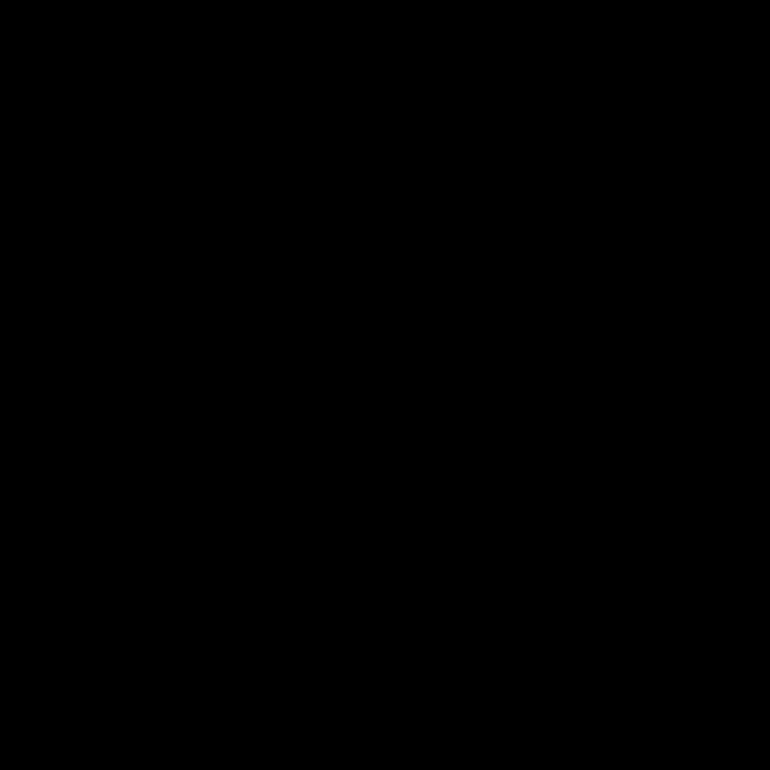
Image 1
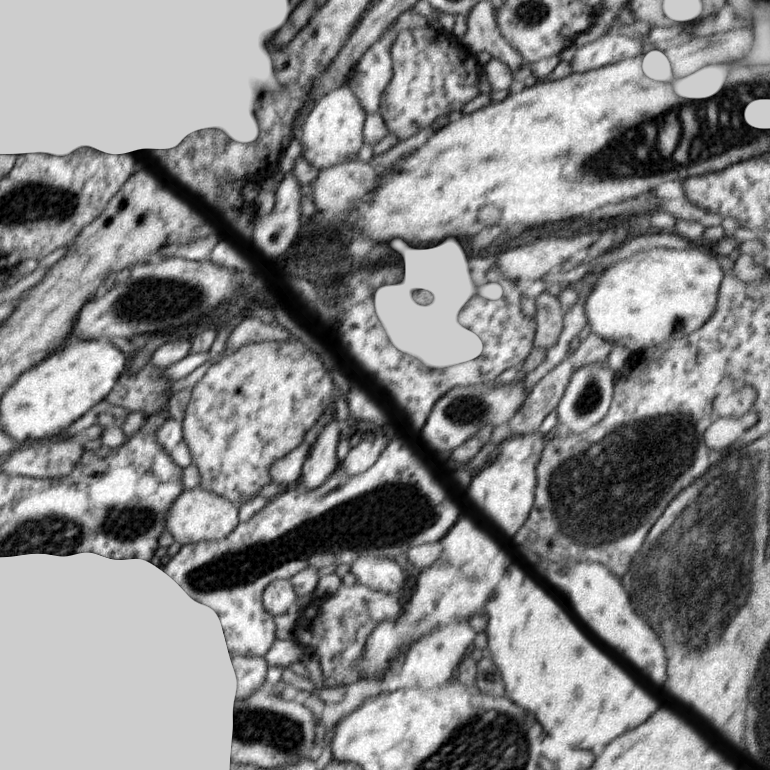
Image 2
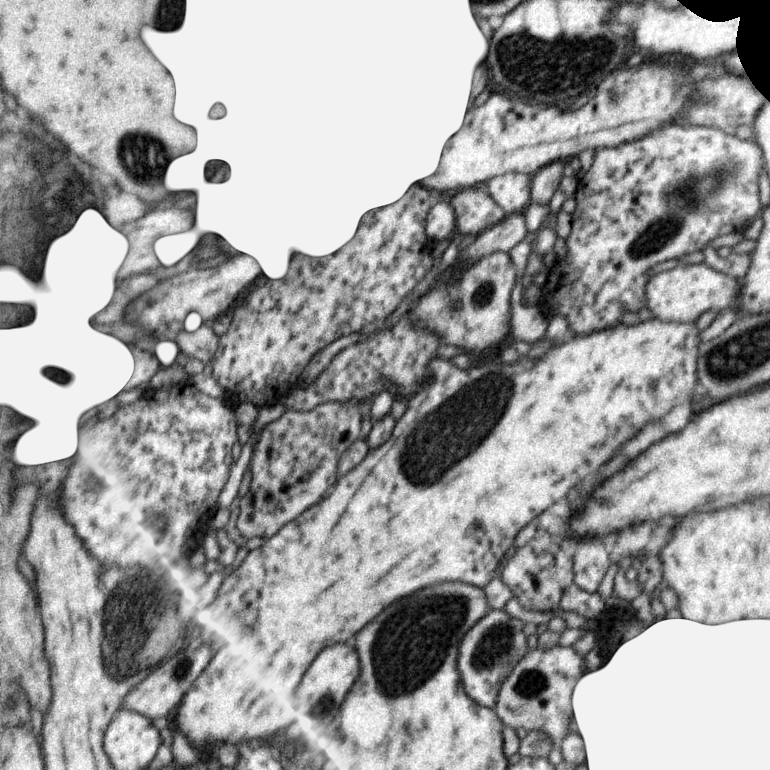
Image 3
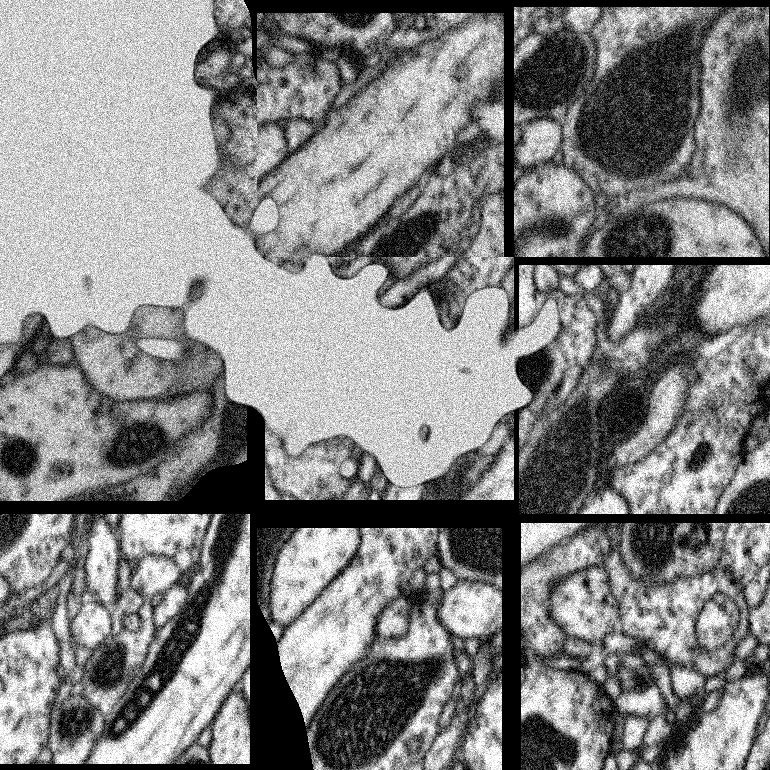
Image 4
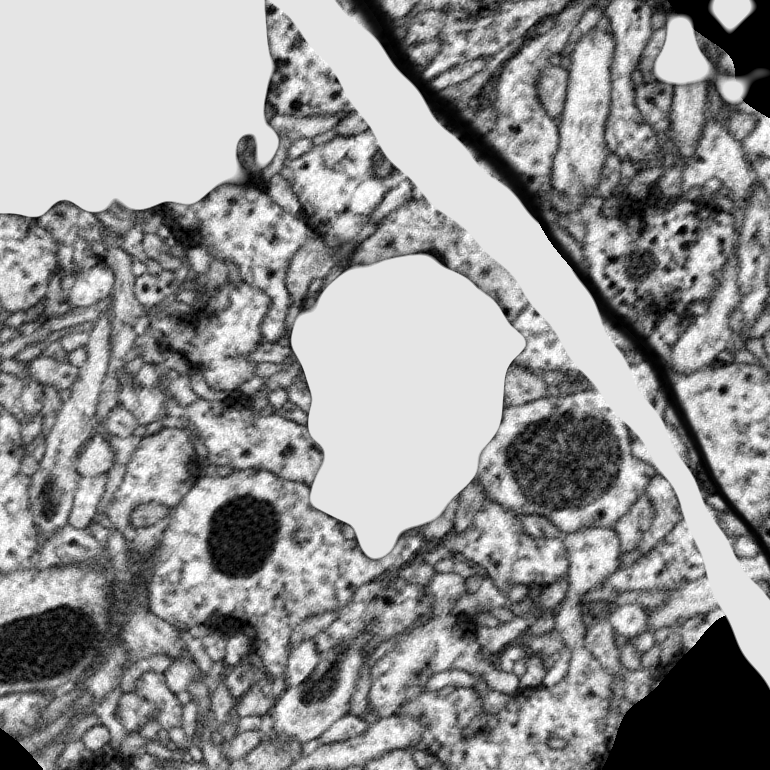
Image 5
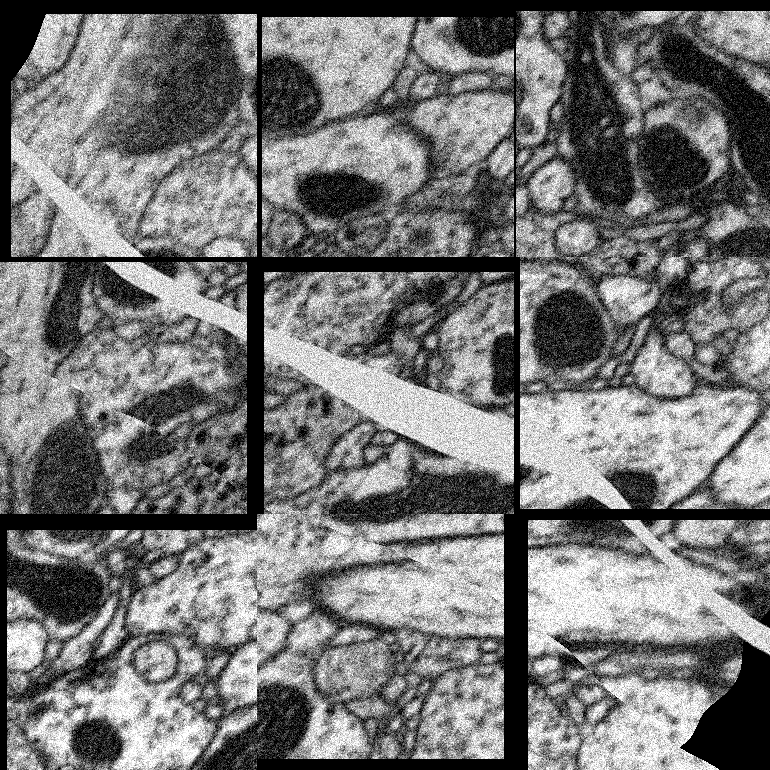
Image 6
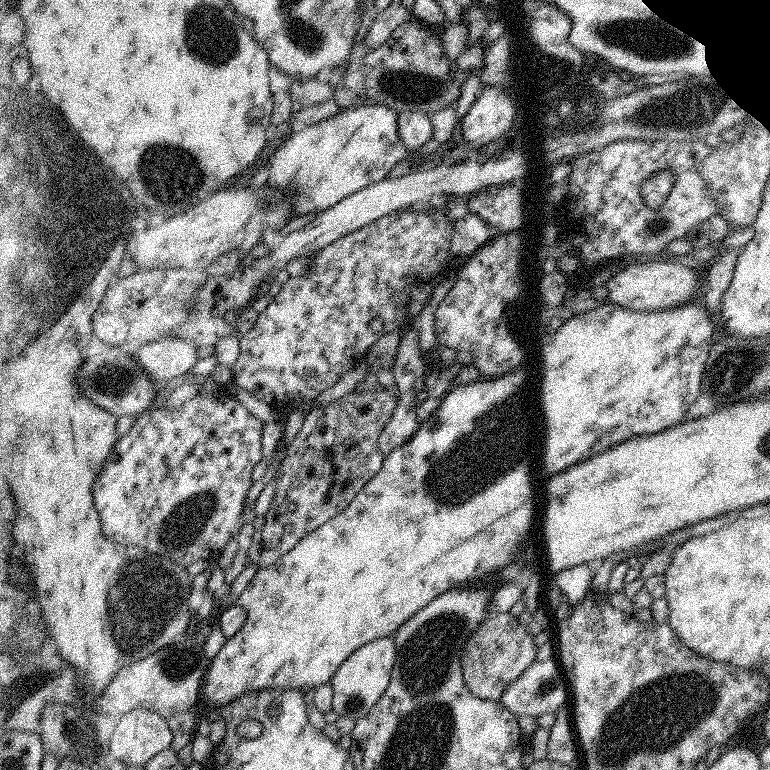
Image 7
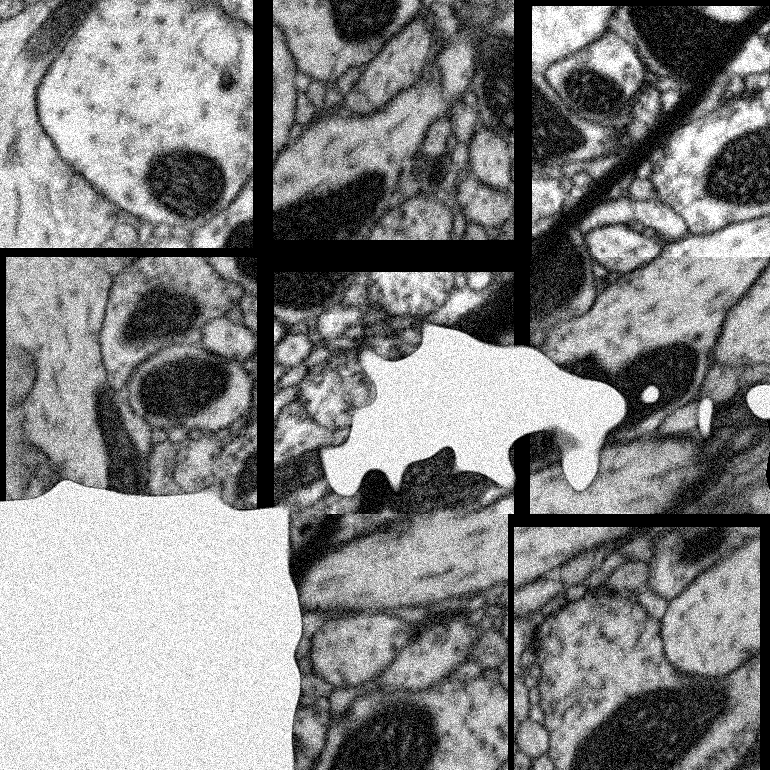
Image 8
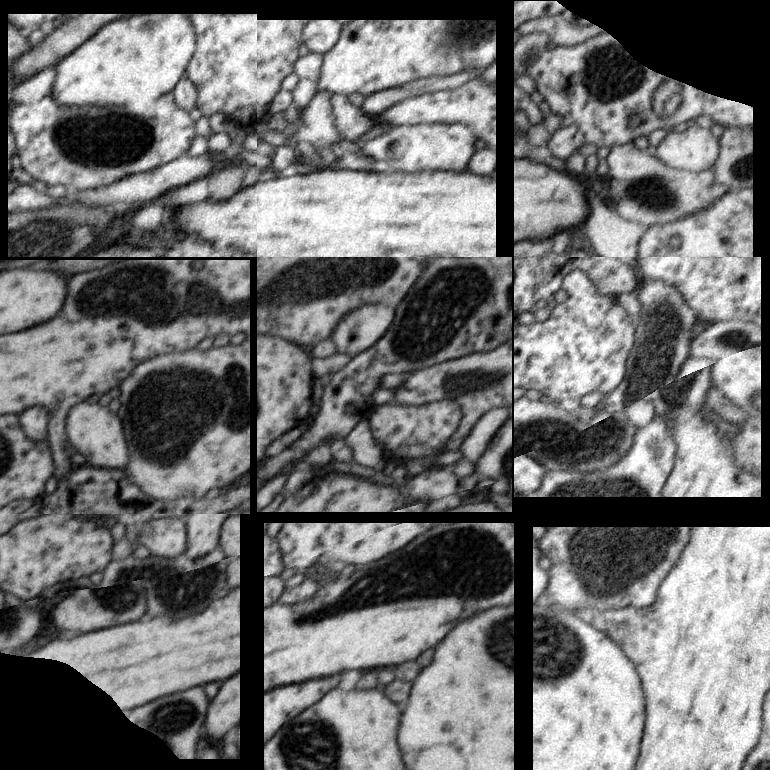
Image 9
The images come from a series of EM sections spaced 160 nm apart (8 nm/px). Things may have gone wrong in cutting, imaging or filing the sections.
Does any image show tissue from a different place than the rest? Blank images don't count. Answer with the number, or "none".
5

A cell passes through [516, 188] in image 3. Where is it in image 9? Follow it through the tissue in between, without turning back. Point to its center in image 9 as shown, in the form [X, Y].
[164, 537]

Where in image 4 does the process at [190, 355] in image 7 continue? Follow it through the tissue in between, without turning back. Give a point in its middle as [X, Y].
[539, 141]

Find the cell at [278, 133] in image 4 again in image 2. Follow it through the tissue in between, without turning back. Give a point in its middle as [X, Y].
[330, 132]

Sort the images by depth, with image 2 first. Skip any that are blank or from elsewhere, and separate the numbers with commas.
2, 4, 9, 8, 6, 7, 3

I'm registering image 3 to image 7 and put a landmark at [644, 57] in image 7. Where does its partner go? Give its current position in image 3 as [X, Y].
[663, 48]

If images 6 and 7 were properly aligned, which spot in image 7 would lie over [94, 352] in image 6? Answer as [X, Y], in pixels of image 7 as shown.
[143, 459]

